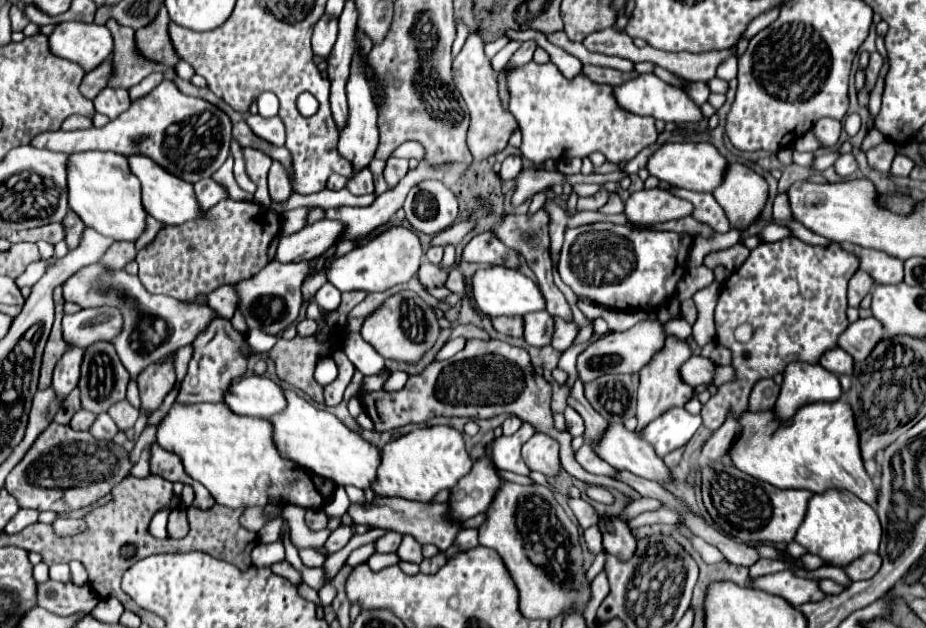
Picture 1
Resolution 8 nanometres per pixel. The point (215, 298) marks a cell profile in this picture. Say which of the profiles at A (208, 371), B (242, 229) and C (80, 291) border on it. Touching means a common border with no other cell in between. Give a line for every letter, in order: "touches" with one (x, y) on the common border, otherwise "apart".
A: touches (223, 317)
B: touches (220, 286)
C: touches (212, 309)

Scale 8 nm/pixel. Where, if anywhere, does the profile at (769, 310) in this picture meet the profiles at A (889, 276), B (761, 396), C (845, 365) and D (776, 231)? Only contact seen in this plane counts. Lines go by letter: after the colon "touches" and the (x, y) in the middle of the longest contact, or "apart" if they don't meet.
A: touches (851, 252)
B: touches (752, 387)
C: touches (825, 352)
D: touches (777, 240)

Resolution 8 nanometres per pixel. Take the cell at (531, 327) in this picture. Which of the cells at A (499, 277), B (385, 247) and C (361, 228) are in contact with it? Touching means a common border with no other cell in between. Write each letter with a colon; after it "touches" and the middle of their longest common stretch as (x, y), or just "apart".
A: touches (533, 312)
B: apart
C: apart

